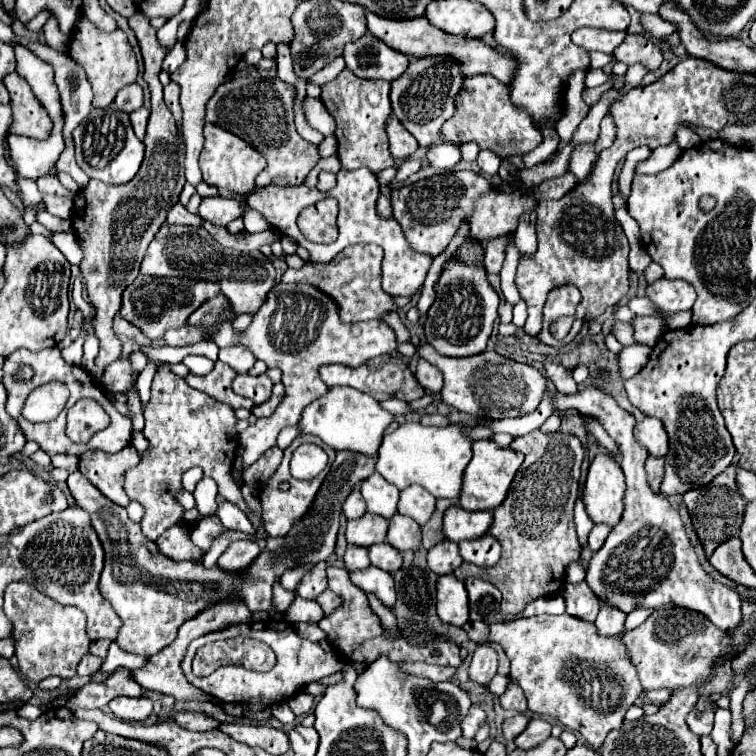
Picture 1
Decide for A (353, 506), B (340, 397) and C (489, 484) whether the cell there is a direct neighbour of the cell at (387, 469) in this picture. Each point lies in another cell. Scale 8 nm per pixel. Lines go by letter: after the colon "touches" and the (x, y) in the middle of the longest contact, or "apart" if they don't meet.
A: apart
B: touches (379, 445)
C: touches (465, 469)

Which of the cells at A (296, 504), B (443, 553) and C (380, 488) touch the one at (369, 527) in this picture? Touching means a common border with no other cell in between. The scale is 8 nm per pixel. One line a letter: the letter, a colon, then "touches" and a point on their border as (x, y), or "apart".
A: apart
B: apart
C: touches (378, 514)

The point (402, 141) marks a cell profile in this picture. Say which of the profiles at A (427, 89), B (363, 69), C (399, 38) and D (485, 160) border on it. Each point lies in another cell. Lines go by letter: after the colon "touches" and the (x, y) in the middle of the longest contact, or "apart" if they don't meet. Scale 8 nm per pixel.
A: touches (406, 129)
B: apart
C: apart
D: apart

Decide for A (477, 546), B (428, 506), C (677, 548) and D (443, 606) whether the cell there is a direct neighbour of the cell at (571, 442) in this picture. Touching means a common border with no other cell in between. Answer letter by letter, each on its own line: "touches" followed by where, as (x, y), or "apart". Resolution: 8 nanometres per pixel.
A: touches (499, 557)
B: apart
C: touches (526, 432)
D: touches (457, 577)

